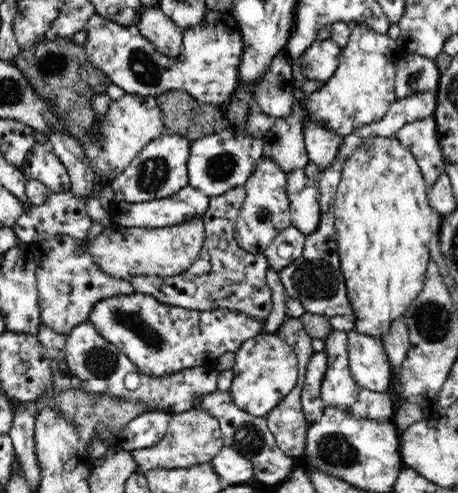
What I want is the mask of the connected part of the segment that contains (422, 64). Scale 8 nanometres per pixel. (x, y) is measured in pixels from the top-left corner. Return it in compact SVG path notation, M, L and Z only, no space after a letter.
M409 53L402 56L396 68L395 97L411 96L414 92L430 91L439 82L435 59Z

